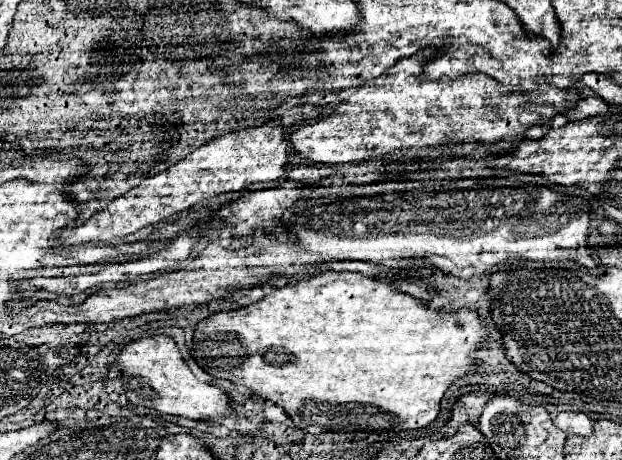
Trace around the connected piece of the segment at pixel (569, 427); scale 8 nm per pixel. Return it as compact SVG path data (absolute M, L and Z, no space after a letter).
M560 412L554 418L554 424L566 434L580 434L580 436L592 434L592 420L584 412Z

